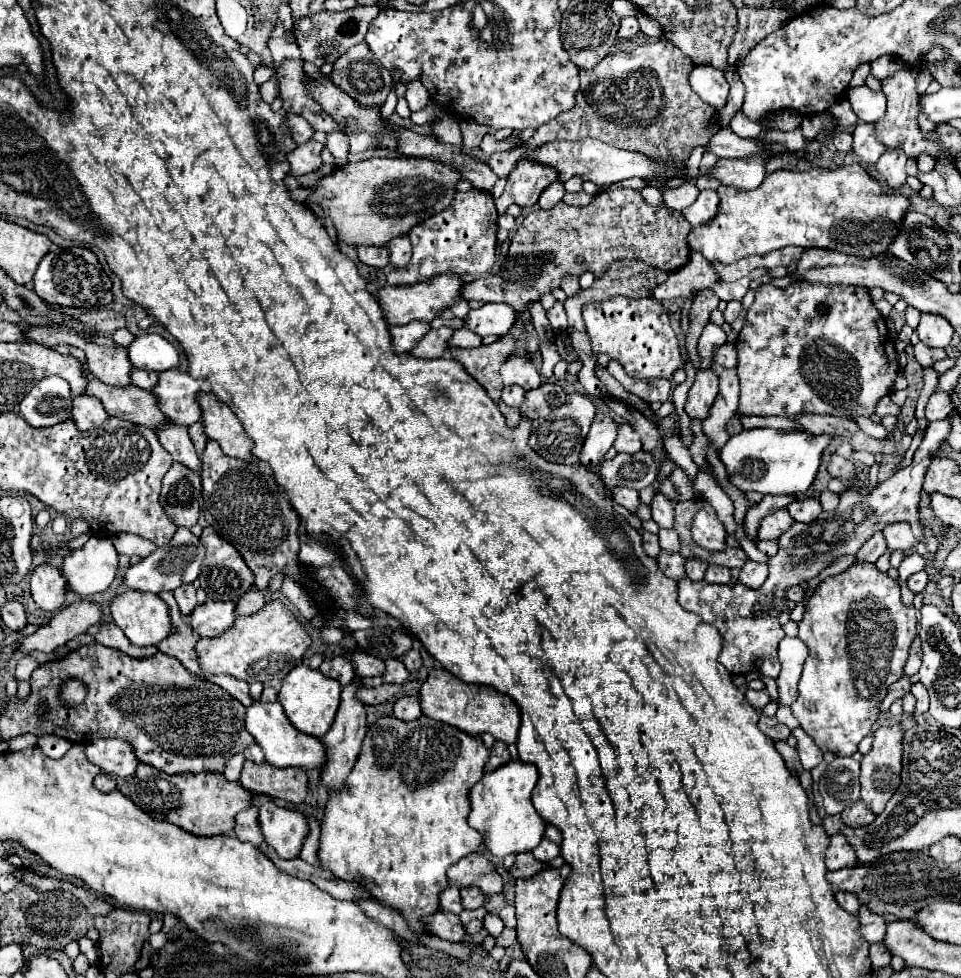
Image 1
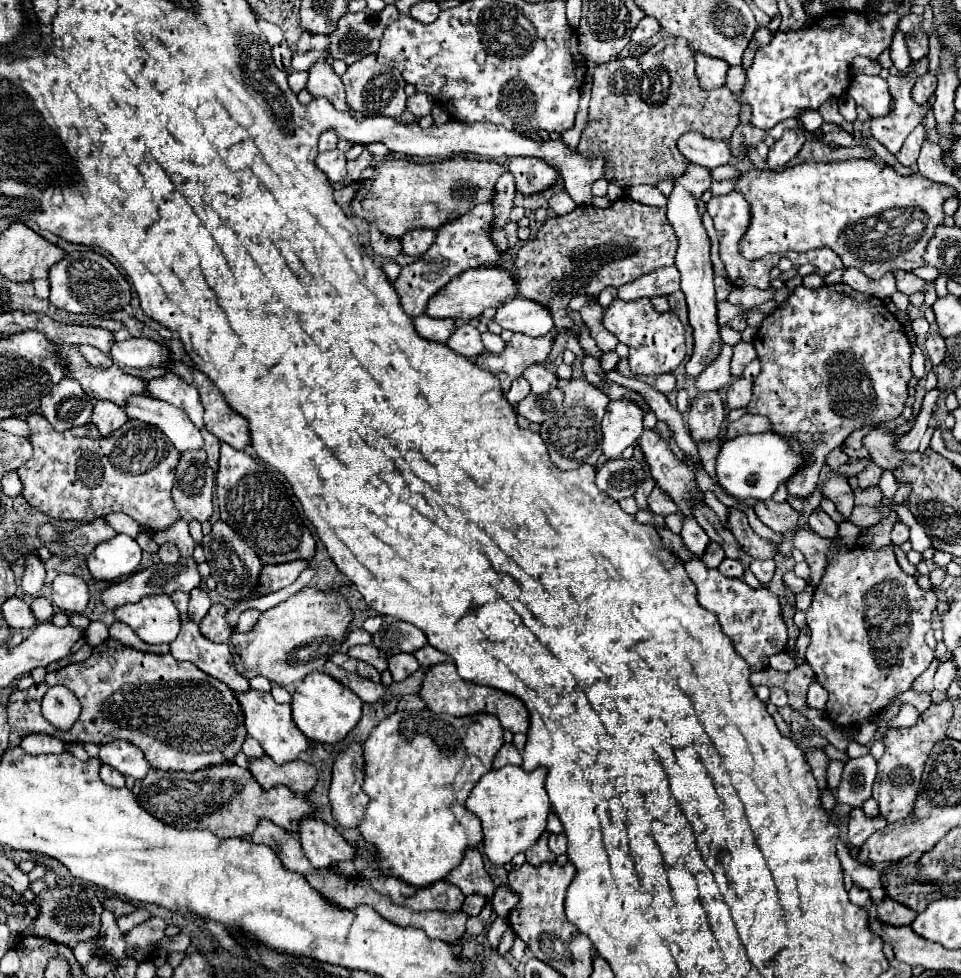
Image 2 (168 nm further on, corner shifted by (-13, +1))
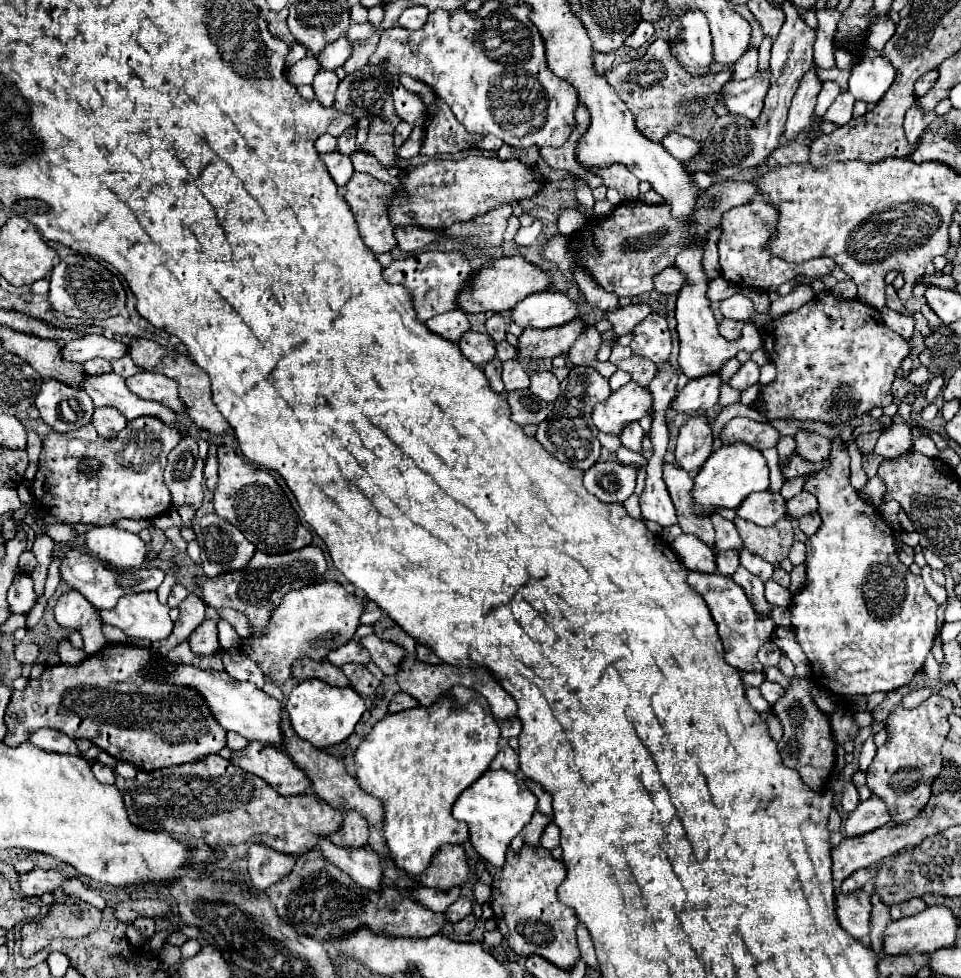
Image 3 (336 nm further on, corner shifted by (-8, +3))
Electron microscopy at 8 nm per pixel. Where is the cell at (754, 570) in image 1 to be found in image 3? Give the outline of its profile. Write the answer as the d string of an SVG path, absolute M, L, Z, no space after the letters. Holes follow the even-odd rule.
M743 548L743 550L739 552L739 556L741 556L741 566L745 566L751 574L759 576L763 582L767 582L767 580L771 578L771 574L773 574L773 566L771 566L769 562L765 562L763 558L751 554L747 548Z

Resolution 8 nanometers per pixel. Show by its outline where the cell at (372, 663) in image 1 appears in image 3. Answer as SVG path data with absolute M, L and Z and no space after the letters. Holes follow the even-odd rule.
M351 640L351 642L343 644L341 648L333 650L331 654L327 654L327 660L329 660L333 666L341 668L341 666L347 664L347 662L353 662L353 664L367 664L371 658L369 658L369 654L363 650L363 646L361 646L359 642Z

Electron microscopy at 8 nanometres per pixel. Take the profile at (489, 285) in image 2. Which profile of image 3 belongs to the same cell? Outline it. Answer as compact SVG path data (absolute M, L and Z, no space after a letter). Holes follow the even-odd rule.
M509 256L509 258L493 260L491 264L481 268L469 284L471 286L459 294L461 310L465 310L465 312L489 312L489 310L503 312L503 310L511 310L517 302L521 302L529 294L547 290L551 284L551 278L547 276L547 272L543 272L539 266L527 262L523 256Z

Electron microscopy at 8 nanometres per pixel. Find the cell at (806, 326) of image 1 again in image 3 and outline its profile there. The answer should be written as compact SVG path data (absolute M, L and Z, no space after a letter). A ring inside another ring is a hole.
M831 292L817 294L795 312L759 328L763 348L777 368L773 384L761 388L767 418L849 422L875 406L893 402L891 384L911 344L885 326L879 310L861 300L841 302Z

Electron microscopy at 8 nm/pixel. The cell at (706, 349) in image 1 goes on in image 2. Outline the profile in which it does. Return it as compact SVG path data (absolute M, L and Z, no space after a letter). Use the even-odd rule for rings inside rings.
M722 344L720 356L708 364L708 368L696 378L696 388L700 392L710 392L710 390L722 390L732 382L730 374L730 360L732 360L732 346Z

